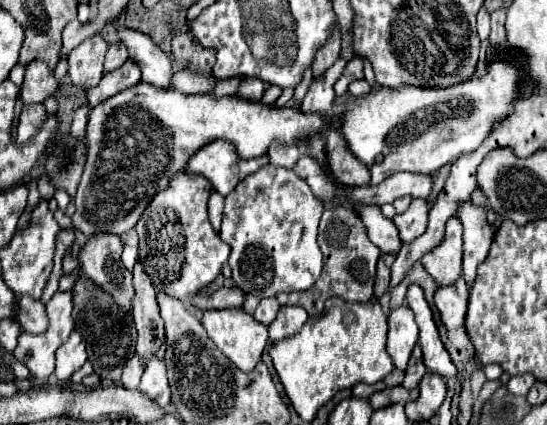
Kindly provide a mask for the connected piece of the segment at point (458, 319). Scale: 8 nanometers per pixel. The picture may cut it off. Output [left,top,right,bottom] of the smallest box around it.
[434,278,470,330]

